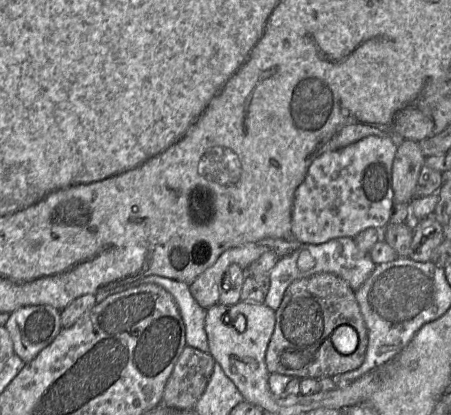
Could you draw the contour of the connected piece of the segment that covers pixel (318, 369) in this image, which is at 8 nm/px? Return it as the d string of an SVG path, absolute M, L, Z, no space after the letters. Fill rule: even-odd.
M317 273L295 280L287 287L279 307L275 310L275 327L266 350L265 363L269 373L273 374L313 379L333 377L357 369L364 361L367 347L368 331L356 300L355 292L341 277L332 273ZM342 325L351 326L358 335L358 346L353 353L348 355L341 354L332 342L333 332ZM291 349L308 353L310 355L310 362L300 369L291 369L284 366L281 362L282 353Z

